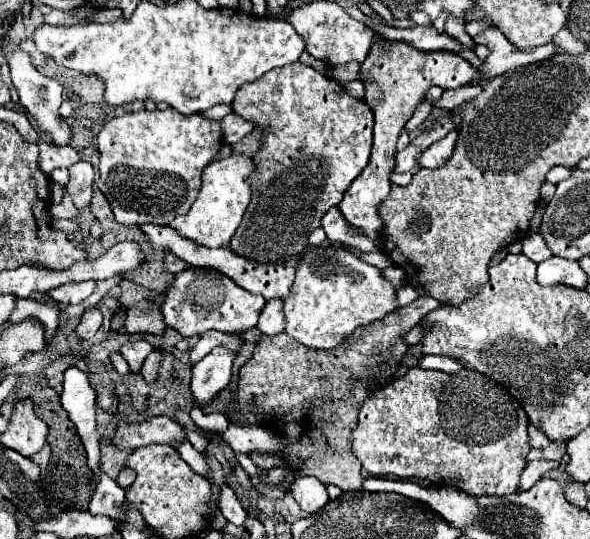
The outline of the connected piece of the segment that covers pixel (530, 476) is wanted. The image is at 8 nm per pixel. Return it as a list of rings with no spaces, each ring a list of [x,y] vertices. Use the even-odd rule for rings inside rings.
[[[532,460],[532,462],[528,462],[528,466],[524,468],[524,472],[520,476],[520,488],[518,490],[520,492],[530,490],[542,478],[542,474],[552,470],[552,468],[558,468],[558,464],[544,462],[544,460]]]

